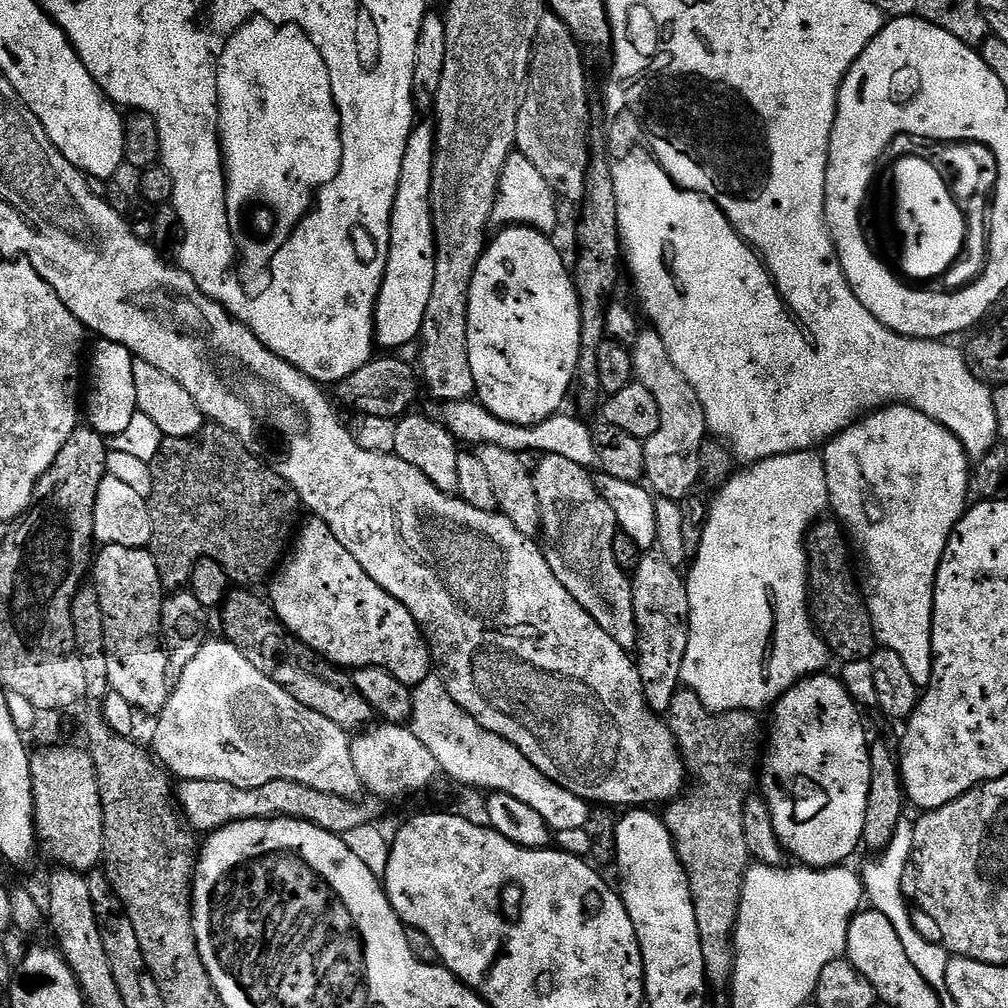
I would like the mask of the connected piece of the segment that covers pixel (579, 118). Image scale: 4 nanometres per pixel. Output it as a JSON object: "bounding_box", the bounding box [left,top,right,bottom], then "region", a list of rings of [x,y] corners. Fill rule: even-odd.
{"bounding_box":[516,10,592,201],"region":[[[551,10],[545,11],[544,17],[538,22],[538,34],[532,46],[532,65],[528,71],[528,83],[524,89],[524,99],[520,101],[516,148],[519,155],[526,157],[530,166],[534,166],[538,174],[542,174],[542,178],[561,201],[583,201],[586,190],[590,155],[588,131],[592,128],[592,108],[588,105],[588,76],[584,73],[583,54],[585,55],[581,45],[576,43],[562,18],[555,16]]]}

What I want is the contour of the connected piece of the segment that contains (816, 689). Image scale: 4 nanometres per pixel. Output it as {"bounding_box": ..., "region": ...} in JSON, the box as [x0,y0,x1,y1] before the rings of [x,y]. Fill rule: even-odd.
{"bounding_box":[758,674,870,868],"region":[[[817,674],[808,676],[805,680],[799,680],[794,687],[785,692],[776,701],[772,712],[772,733],[766,736],[766,751],[762,756],[762,763],[758,768],[758,784],[762,789],[764,801],[768,803],[768,813],[772,819],[774,830],[778,834],[780,844],[789,857],[797,856],[801,865],[810,868],[835,868],[843,865],[847,856],[852,856],[862,844],[862,826],[866,822],[866,806],[868,805],[868,795],[870,794],[870,739],[864,733],[864,724],[860,721],[861,709],[847,693],[846,686],[835,675]]]}

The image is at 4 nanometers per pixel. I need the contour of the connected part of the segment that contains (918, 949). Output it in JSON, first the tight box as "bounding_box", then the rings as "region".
{"bounding_box":[862,839,950,993],"region":[[[892,839],[888,847],[879,853],[877,860],[869,862],[865,868],[862,868],[862,879],[864,881],[864,894],[867,903],[875,911],[886,914],[890,918],[890,926],[898,933],[898,938],[902,941],[902,946],[906,949],[906,958],[914,962],[914,970],[926,978],[926,982],[936,989],[937,993],[947,993],[946,986],[946,966],[950,959],[949,953],[945,951],[939,943],[931,944],[918,929],[912,925],[912,916],[908,913],[908,904],[904,901],[904,868],[906,872],[906,858],[904,852],[900,849],[900,840]]]}

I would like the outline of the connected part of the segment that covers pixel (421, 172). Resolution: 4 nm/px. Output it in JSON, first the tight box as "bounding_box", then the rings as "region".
{"bounding_box":[376,123,436,350],"region":[[[417,123],[412,129],[406,154],[402,154],[402,174],[398,178],[398,190],[390,218],[390,246],[386,258],[386,270],[382,278],[380,293],[376,299],[376,344],[384,350],[400,350],[415,341],[426,318],[426,306],[430,306],[430,290],[434,290],[434,258],[436,257],[436,235],[430,206],[430,182],[434,174],[434,150],[436,130],[431,123]]]}

